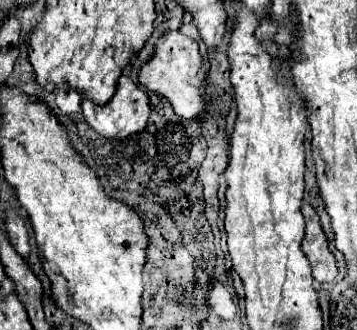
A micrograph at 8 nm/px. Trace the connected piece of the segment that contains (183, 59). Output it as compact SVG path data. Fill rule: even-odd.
M169 31L157 41L153 59L141 67L139 83L157 95L167 97L173 111L181 119L187 119L187 121L203 119L209 113L209 107L207 107L209 101L205 93L205 81L197 77L201 67L203 67L203 57L199 53L199 43L185 37L181 31Z

